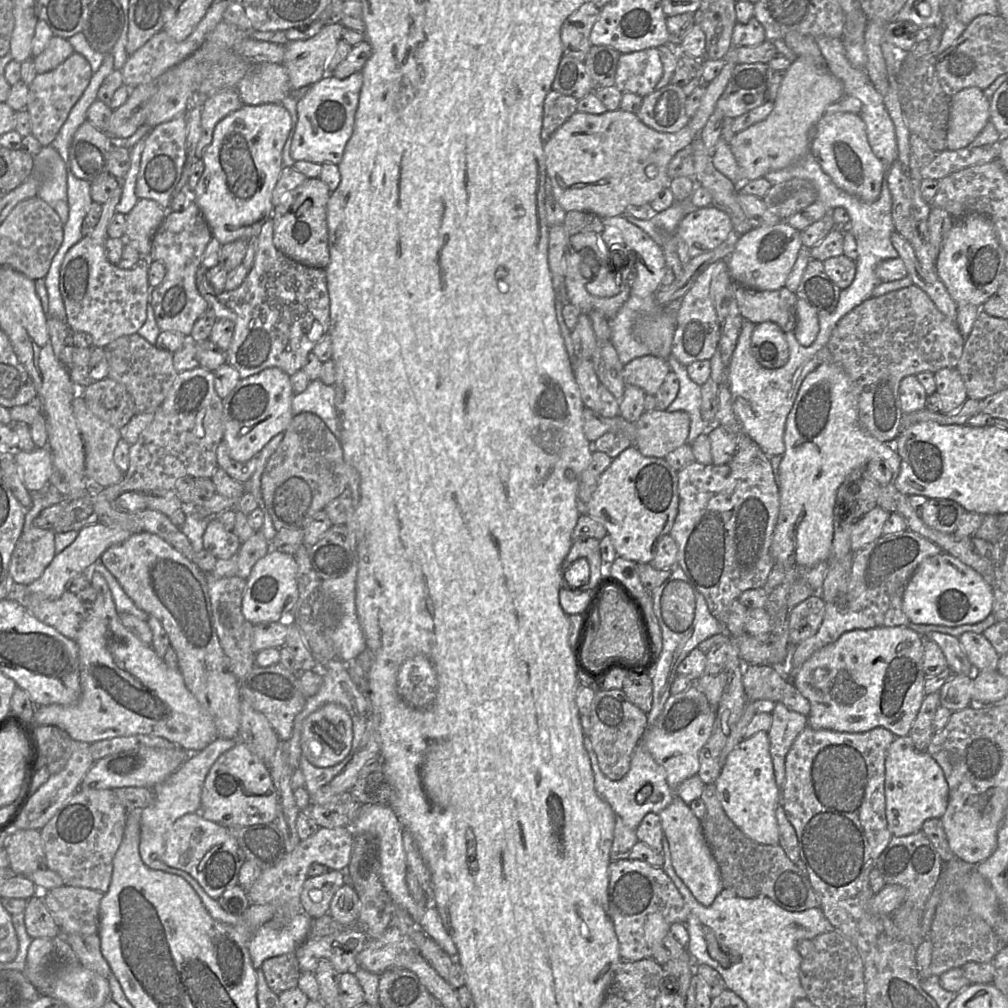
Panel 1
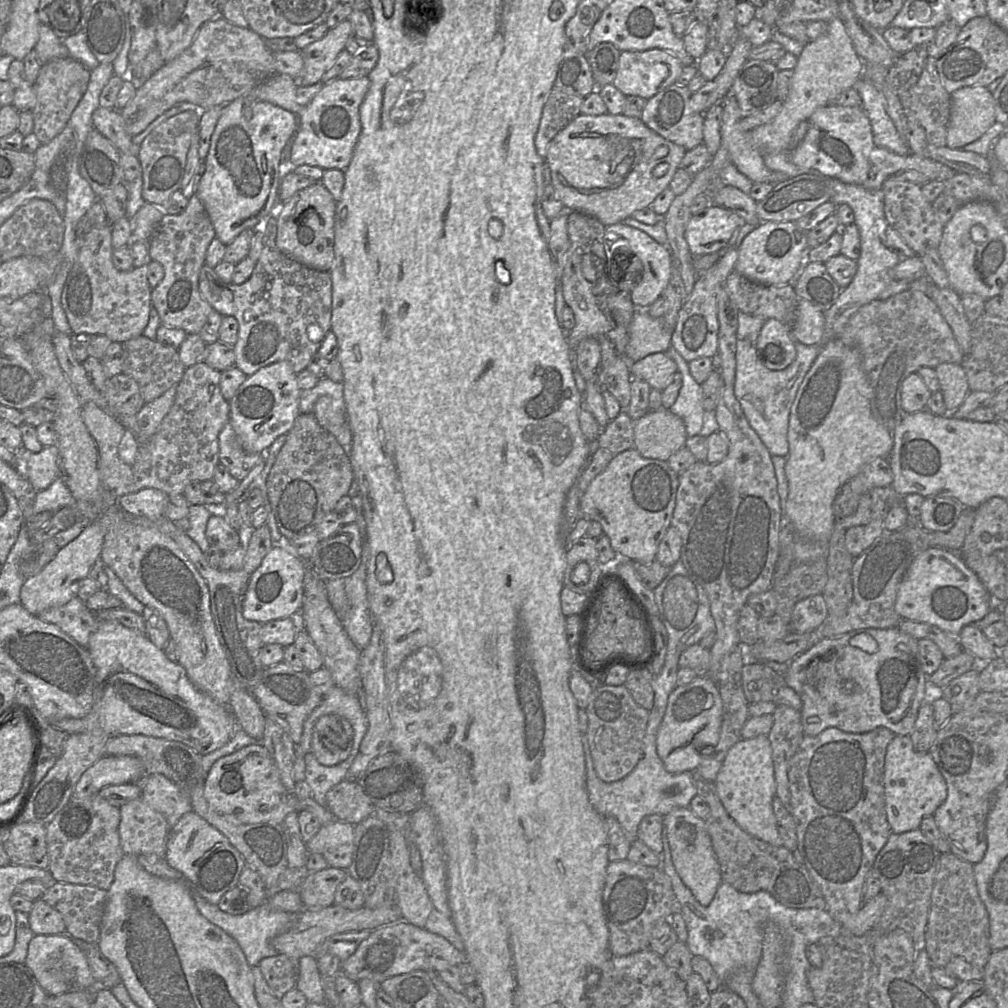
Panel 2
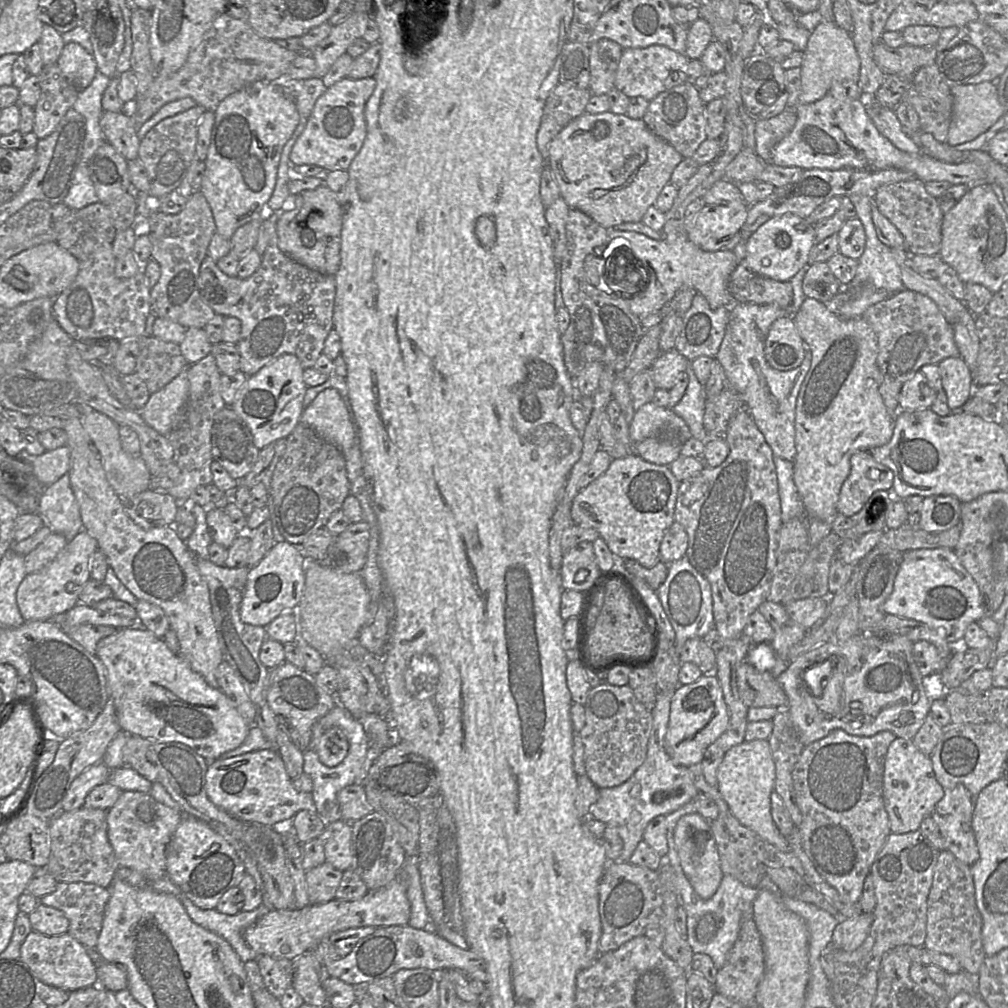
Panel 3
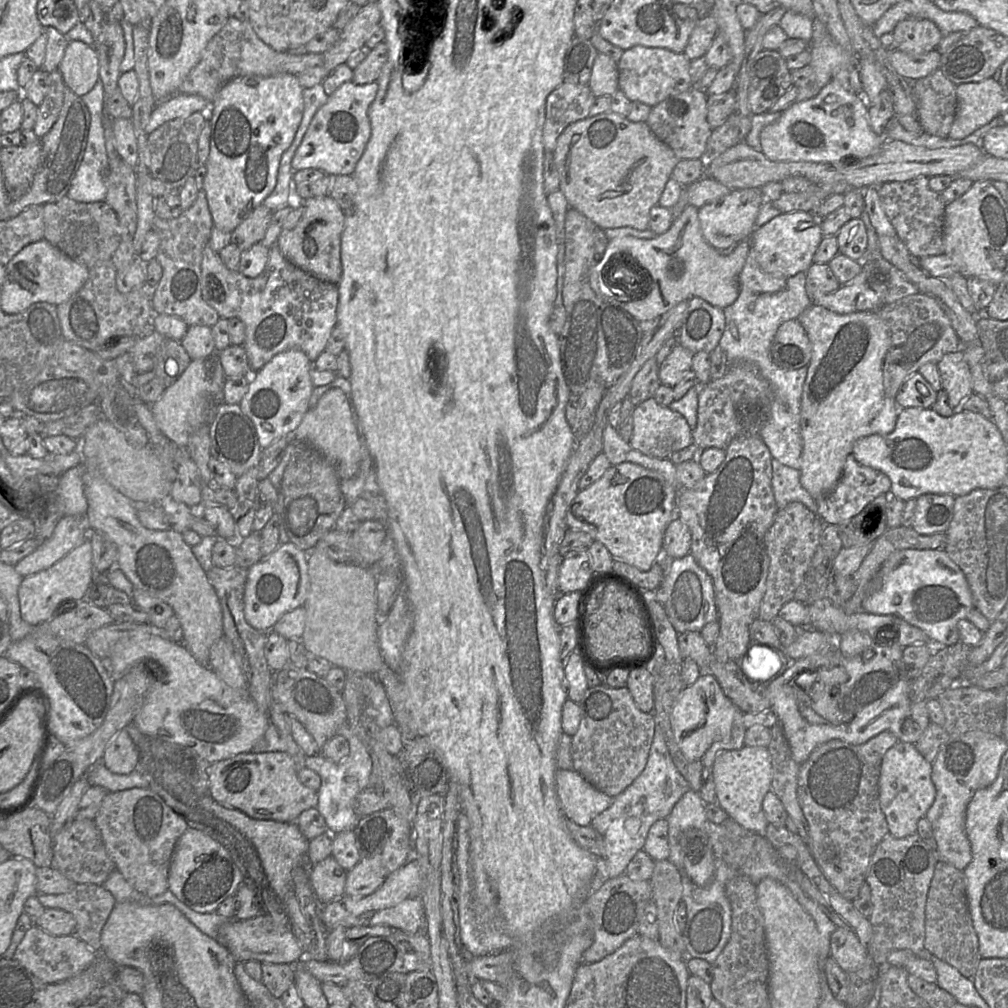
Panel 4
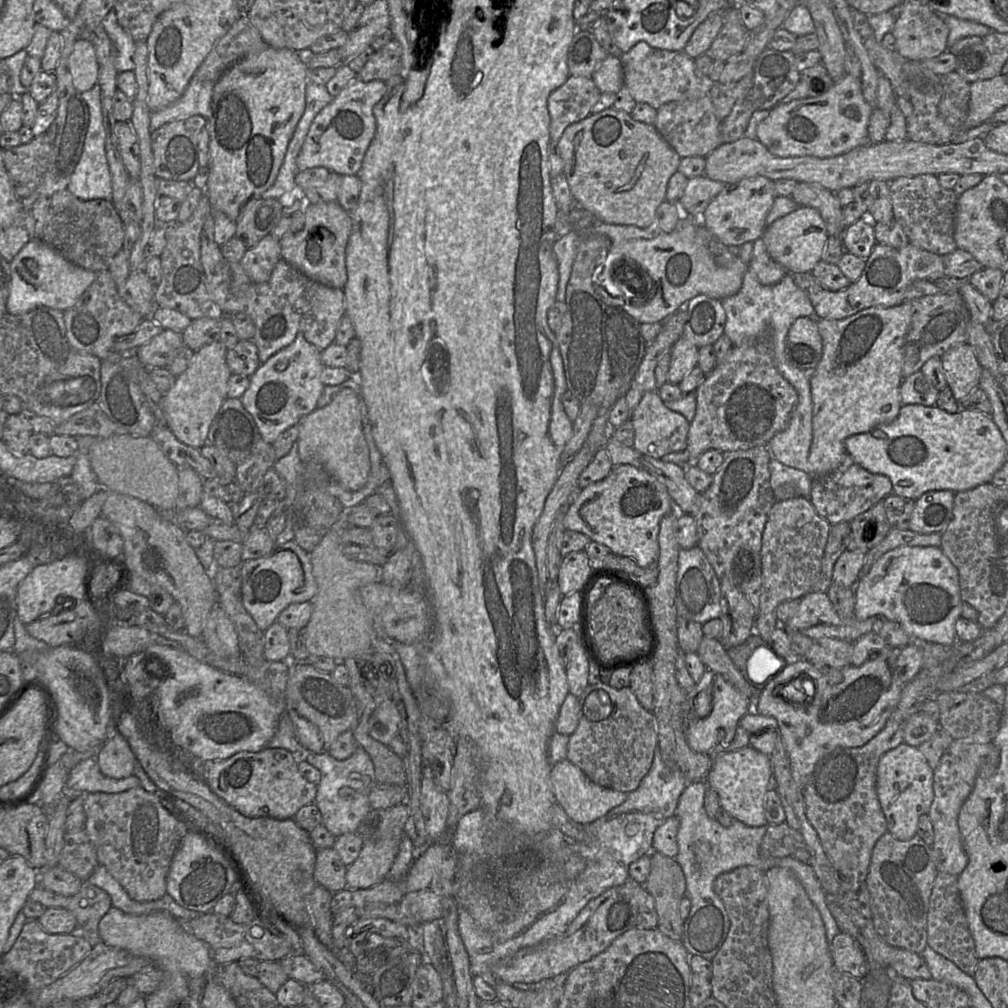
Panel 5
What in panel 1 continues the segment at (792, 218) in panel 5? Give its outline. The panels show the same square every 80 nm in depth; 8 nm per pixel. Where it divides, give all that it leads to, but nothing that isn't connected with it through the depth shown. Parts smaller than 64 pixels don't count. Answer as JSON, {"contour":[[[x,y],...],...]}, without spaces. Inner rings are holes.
{"contour":[[[780,221],[773,226],[753,228],[740,236],[728,258],[728,270],[733,282],[760,291],[785,287],[786,279],[803,247],[800,233],[786,221]]]}

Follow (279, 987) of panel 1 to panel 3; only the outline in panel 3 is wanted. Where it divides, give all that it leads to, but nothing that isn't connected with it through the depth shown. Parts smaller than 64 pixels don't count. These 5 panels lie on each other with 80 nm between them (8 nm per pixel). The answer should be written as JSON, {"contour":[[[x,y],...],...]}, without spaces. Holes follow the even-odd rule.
{"contour":[[[267,955],[259,956],[257,961],[265,988],[280,999],[293,986],[294,961]]]}

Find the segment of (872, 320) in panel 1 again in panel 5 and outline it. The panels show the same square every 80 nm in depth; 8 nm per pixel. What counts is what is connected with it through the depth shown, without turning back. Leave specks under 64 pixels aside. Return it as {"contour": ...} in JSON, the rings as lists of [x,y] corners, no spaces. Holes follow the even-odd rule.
{"contour":[[[958,291],[939,293],[906,300],[912,308],[912,317],[904,345],[903,380],[921,370],[932,357],[939,357],[949,349],[967,343],[967,323],[970,313]]]}

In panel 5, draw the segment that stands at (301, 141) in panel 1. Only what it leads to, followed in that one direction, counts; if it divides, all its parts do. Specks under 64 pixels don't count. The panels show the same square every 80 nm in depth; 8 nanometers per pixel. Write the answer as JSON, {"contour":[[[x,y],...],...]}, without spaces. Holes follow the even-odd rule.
{"contour":[[[356,77],[314,118],[296,163],[299,171],[324,167],[340,175],[357,175],[376,133],[374,106],[386,92],[385,81],[364,82]]]}

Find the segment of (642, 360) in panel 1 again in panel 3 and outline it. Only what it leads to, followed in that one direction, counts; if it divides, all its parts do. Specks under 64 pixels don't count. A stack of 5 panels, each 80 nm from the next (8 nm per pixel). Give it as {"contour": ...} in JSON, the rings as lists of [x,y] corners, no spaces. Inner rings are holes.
{"contour":[[[676,349],[660,353],[650,367],[651,376],[657,389],[670,390],[678,375],[686,371],[691,361]]]}

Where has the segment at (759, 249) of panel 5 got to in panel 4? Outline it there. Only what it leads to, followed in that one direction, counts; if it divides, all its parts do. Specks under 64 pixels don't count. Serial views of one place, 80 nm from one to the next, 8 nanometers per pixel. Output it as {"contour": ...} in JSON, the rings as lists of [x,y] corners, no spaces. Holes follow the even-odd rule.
{"contour":[[[749,249],[745,264],[739,274],[740,289],[752,293],[775,293],[786,287],[786,278],[765,272],[758,265],[755,253]]]}

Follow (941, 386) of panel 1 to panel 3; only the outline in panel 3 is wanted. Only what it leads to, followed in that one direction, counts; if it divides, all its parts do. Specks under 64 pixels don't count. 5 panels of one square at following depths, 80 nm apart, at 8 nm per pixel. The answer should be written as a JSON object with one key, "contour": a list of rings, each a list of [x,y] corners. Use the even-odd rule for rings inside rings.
{"contour":[[[961,356],[946,358],[937,365],[948,406],[953,414],[961,413],[961,408],[974,392],[972,372]]]}

